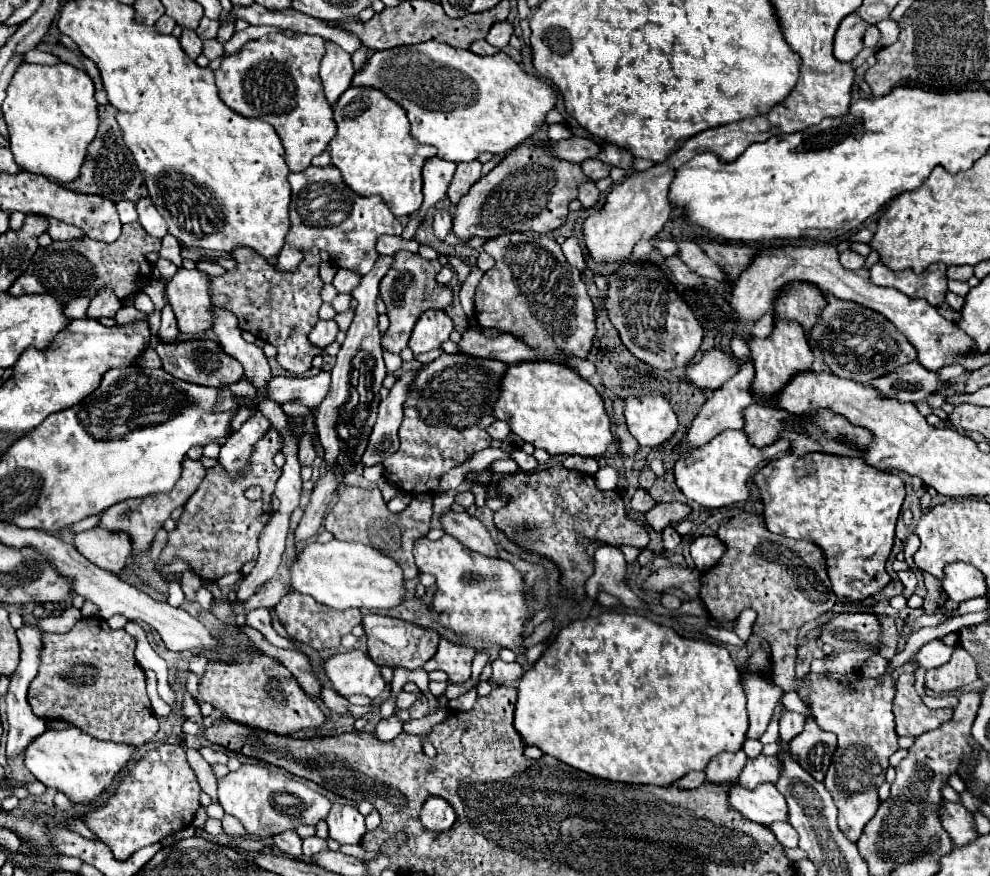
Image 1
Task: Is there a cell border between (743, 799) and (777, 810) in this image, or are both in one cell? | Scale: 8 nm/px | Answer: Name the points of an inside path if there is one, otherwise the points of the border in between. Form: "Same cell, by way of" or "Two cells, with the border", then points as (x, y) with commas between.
Same cell, by way of (754, 797)

